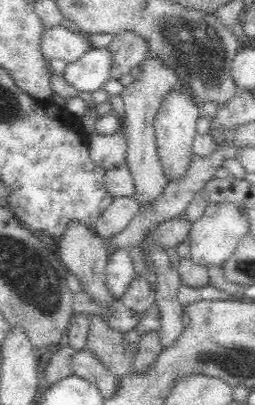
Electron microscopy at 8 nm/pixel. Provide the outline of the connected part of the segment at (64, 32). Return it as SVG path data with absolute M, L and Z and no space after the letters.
M64 24L46 29L41 41L44 57L61 60L66 65L73 64L92 48L86 34L74 31Z

